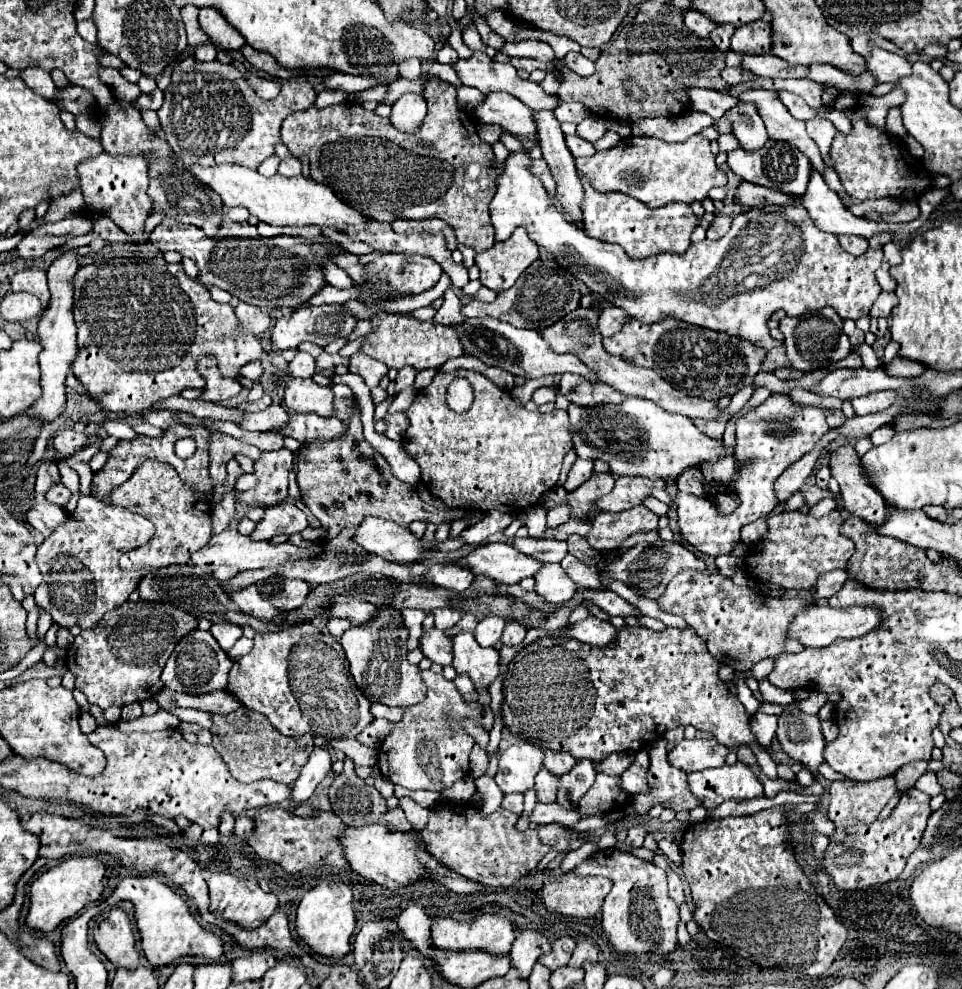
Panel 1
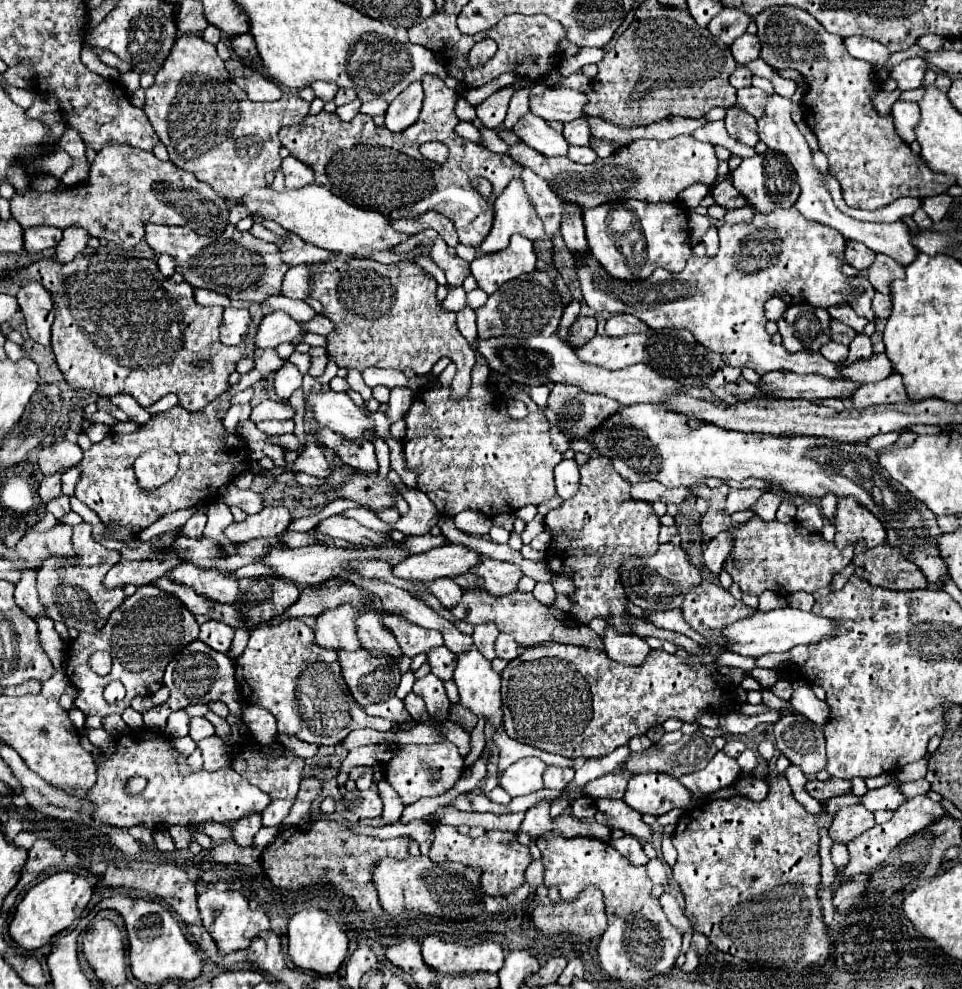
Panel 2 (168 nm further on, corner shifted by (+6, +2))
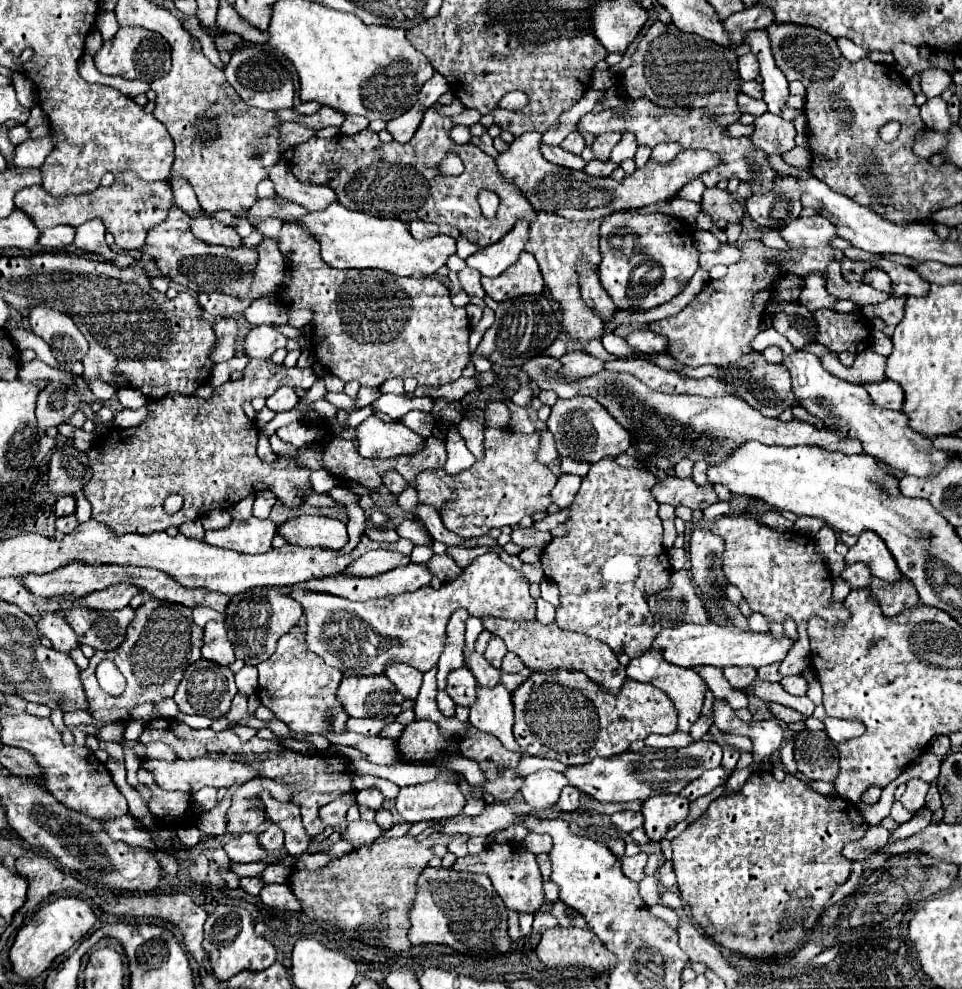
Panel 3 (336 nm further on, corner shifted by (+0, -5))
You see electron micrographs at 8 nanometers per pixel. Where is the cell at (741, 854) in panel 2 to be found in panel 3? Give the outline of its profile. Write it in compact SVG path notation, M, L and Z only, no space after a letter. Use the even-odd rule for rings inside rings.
M756 770L756 772L752 772L752 778L748 778L746 784L738 792L726 794L726 796L714 800L696 822L692 822L678 838L672 840L672 850L674 850L672 860L674 860L674 872L676 872L680 896L690 906L693 920L705 930L706 934L710 934L710 938L716 944L720 944L732 952L738 952L748 960L780 964L780 960L792 958L798 952L800 940L804 940L804 936L808 936L808 932L812 930L812 924L816 924L816 920L820 920L820 912L824 912L826 902L830 900L834 890L840 884L844 884L846 878L850 876L850 860L846 860L842 856L842 848L844 848L844 842L862 838L866 828L868 828L868 822L862 818L862 814L856 810L856 806L852 802L850 802L850 814L848 814L848 802L840 796L822 796L796 776L788 776L782 782L778 782L772 776L772 772Z

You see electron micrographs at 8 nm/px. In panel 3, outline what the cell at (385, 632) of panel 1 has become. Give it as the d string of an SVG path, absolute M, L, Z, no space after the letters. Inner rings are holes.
M346 676L338 688L338 700L348 716L382 718L394 706L396 686L384 676Z

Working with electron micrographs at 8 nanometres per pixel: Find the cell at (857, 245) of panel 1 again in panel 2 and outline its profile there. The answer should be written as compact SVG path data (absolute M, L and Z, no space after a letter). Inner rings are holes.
M850 241L846 247L846 263L858 271L866 271L874 263L874 257L876 257L876 253L866 249L866 245L862 245L862 243Z

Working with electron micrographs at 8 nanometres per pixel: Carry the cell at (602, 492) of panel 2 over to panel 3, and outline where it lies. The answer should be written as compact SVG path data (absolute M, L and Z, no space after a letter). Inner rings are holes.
M604 458L590 466L588 476L582 480L578 500L568 508L566 536L552 538L542 552L542 566L548 580L560 588L560 608L556 608L556 622L564 630L588 634L606 642L616 654L626 652L630 658L640 656L652 646L662 626L648 612L646 596L660 592L668 586L672 566L662 548L662 520L658 516L658 502L652 498L650 488L656 484L654 476L640 468L622 468L614 460Z

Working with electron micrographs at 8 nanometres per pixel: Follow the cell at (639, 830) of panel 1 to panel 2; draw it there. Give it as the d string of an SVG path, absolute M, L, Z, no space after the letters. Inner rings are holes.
M624 835L622 839L612 839L610 845L612 845L622 857L626 857L632 865L646 865L646 863L648 863L646 853L642 851L642 843L640 843L636 837Z

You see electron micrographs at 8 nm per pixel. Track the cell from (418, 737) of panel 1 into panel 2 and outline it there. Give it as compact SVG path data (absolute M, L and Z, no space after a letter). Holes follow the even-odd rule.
M450 741L438 745L404 745L398 749L396 757L386 763L384 773L386 781L398 793L400 801L404 805L410 805L422 797L438 797L450 791L462 775L462 765L464 759L458 755L456 745L452 745Z

